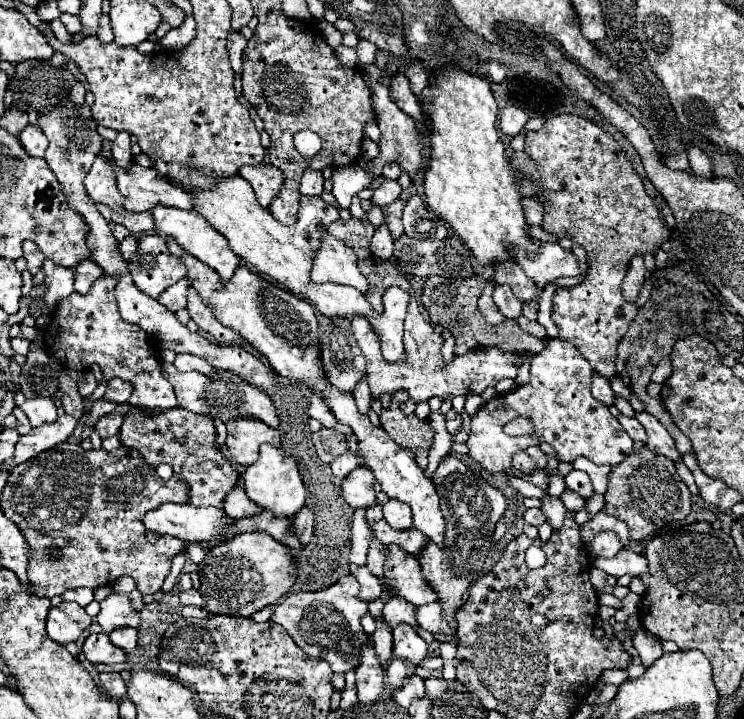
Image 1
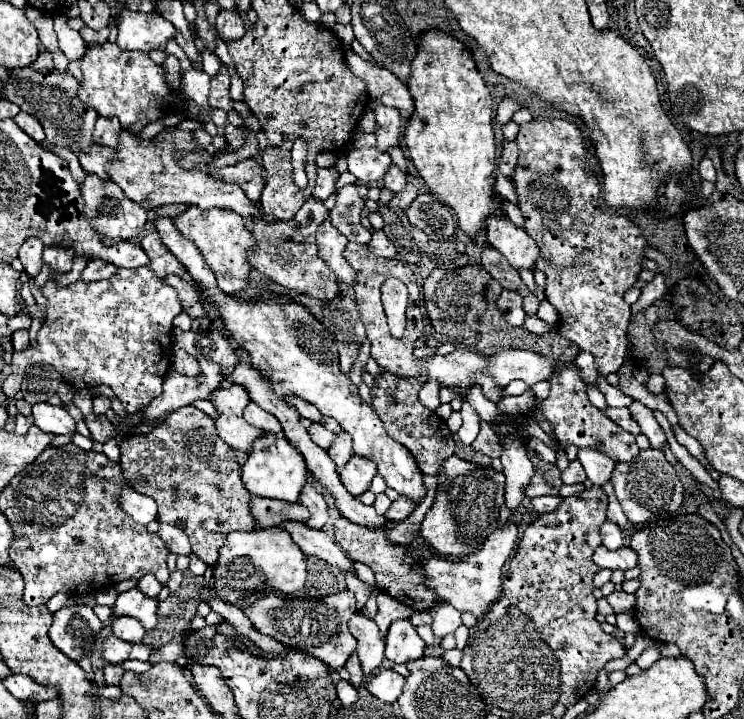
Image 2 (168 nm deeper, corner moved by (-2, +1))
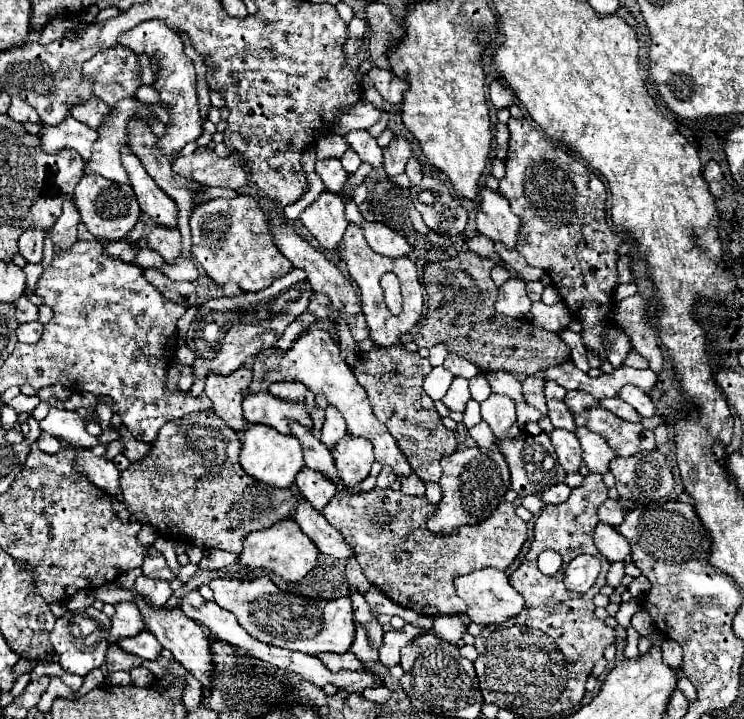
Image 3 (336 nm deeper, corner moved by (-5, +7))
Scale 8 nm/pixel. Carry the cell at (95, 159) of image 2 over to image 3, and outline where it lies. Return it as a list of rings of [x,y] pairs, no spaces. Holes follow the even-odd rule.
[[[67,117],[61,125],[43,127],[41,145],[47,153],[59,149],[75,149],[85,161],[91,159],[91,147],[97,141],[97,133],[73,117]]]

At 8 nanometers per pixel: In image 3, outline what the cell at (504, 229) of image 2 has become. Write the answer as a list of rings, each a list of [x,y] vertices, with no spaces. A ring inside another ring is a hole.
[[[491,189],[481,191],[481,205],[477,209],[477,231],[485,237],[515,249],[519,241],[521,219],[511,211],[505,197]]]

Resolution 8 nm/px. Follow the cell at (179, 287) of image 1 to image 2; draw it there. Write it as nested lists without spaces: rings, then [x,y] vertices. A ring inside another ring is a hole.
[[[148,267],[138,269],[118,269],[110,281],[76,281],[70,285],[56,285],[60,273],[52,271],[48,281],[42,285],[42,295],[46,297],[46,321],[38,331],[36,343],[30,345],[22,353],[12,355],[12,373],[2,383],[2,393],[6,397],[14,397],[20,391],[24,379],[24,367],[34,363],[44,363],[54,367],[62,379],[76,387],[94,387],[94,385],[108,385],[112,387],[114,395],[120,399],[124,409],[132,415],[142,411],[154,397],[162,393],[162,381],[170,367],[172,359],[172,319],[182,311],[180,299],[176,289],[168,287],[158,279]]]

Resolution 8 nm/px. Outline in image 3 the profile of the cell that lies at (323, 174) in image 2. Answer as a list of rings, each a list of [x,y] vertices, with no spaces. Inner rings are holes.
[[[327,159],[327,161],[317,161],[315,163],[315,173],[323,179],[325,189],[329,193],[339,193],[345,187],[347,181],[347,171],[341,167],[339,159]]]

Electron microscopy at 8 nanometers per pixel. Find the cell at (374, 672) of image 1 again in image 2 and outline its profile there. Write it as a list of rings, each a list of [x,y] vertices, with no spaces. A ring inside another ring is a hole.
[[[354,613],[348,621],[350,633],[358,641],[358,657],[362,661],[364,675],[374,675],[384,659],[384,641],[380,637],[378,625],[372,619],[366,619],[360,613]]]

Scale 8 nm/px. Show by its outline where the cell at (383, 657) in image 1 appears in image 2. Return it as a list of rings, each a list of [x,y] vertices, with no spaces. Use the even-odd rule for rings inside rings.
[[[378,593],[376,597],[376,603],[378,603],[378,615],[374,617],[378,629],[380,629],[380,635],[384,637],[388,627],[392,625],[392,621],[398,621],[398,619],[406,619],[408,615],[412,615],[414,611],[410,611],[406,605],[402,605],[400,601],[396,601],[394,597],[388,597],[386,593]]]

